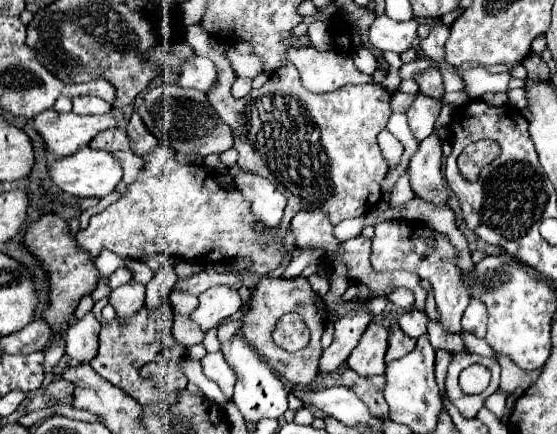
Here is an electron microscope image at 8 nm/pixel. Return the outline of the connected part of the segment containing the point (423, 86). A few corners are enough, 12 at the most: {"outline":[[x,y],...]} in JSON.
{"outline":[[437,68],[417,72],[413,80],[427,96],[443,94]]}

